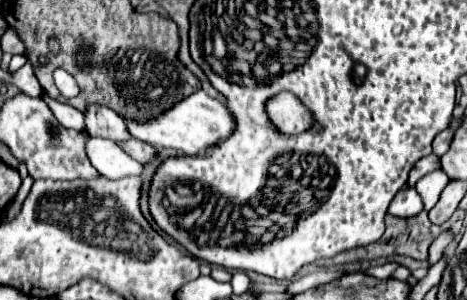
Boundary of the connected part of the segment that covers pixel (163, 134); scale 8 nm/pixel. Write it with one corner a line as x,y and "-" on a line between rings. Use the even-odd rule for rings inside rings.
204,90
194,92
192,96
184,98
174,108
170,108
168,112
160,114
154,120
148,122
126,120
126,124
134,138
148,142
156,148
172,148
186,156
198,156
206,148
216,146
218,142
222,142
222,138
228,138
234,132
234,116
230,114
230,110
226,110
226,104
222,100
208,96

